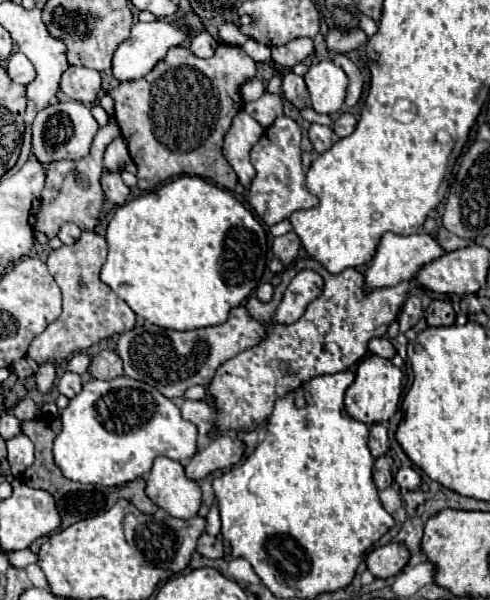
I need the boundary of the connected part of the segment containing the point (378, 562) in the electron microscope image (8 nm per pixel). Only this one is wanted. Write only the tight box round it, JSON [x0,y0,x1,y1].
[366,542,410,578]

